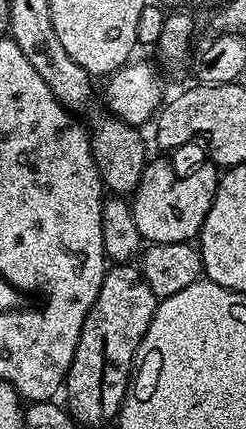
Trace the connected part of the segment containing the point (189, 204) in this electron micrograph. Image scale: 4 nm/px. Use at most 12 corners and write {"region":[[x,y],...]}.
{"region":[[151,160],[132,197],[154,245],[193,242],[212,207],[219,166],[181,177]]}

